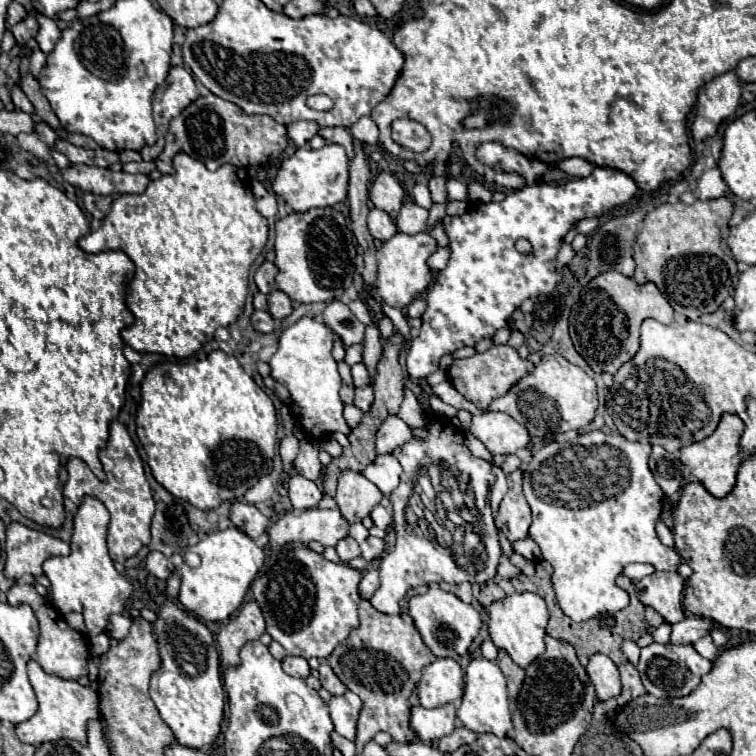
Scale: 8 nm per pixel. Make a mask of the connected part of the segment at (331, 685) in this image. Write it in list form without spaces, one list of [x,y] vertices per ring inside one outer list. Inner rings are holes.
[[[321,660],[321,666],[319,666],[319,680],[323,684],[323,688],[331,694],[331,696],[341,696],[347,692],[345,684],[333,674],[333,670],[329,668],[327,660]]]

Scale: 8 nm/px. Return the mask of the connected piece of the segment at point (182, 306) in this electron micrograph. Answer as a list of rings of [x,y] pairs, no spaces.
[[[177,154],[173,158],[175,174],[151,180],[143,194],[123,194],[117,198],[103,218],[97,232],[79,240],[85,252],[121,250],[135,264],[135,276],[127,286],[127,308],[135,316],[135,324],[121,332],[127,346],[137,352],[163,354],[169,358],[187,358],[197,352],[221,326],[229,326],[243,310],[249,292],[249,268],[267,244],[267,218],[255,208],[245,168],[225,164],[209,172],[203,162]]]

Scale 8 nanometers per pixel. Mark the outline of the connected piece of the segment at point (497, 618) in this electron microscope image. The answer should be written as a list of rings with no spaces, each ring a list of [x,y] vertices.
[[[523,592],[523,594],[509,594],[505,600],[493,602],[489,608],[489,636],[493,640],[493,644],[501,650],[507,650],[507,654],[511,656],[511,660],[521,666],[527,668],[537,656],[541,656],[545,652],[545,626],[547,626],[547,604],[541,596],[533,594],[533,592]]]

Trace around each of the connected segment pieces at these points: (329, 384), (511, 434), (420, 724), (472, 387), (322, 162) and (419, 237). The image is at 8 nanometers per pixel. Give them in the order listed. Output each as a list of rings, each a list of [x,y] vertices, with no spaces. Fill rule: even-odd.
[[[301,318],[281,332],[279,348],[269,362],[271,376],[279,380],[291,394],[291,410],[299,426],[313,440],[321,440],[335,432],[351,432],[343,418],[343,402],[339,398],[341,376],[337,370],[337,362],[331,356],[333,340],[333,332],[323,322],[315,318]]]
[[[505,412],[473,416],[469,432],[481,440],[491,454],[515,454],[529,444],[527,428]]]
[[[445,704],[433,710],[419,706],[411,708],[411,728],[419,736],[421,742],[435,742],[455,730],[455,706]]]
[[[491,346],[483,354],[475,354],[471,358],[463,360],[453,360],[451,368],[447,370],[449,382],[467,398],[471,400],[477,408],[487,408],[495,398],[503,396],[515,382],[519,382],[527,374],[525,360],[519,358],[517,350],[509,346]]]
[[[329,144],[319,150],[297,148],[297,152],[281,162],[281,168],[271,182],[273,192],[295,212],[307,212],[311,208],[327,208],[339,204],[347,198],[349,184],[349,160],[345,148],[339,144]]]
[[[397,232],[391,240],[383,242],[383,246],[377,250],[377,264],[379,264],[379,276],[377,276],[377,294],[387,302],[389,306],[403,310],[407,308],[423,290],[427,290],[429,282],[433,280],[433,274],[427,266],[427,258],[437,250],[435,240],[427,232],[419,234],[403,234]]]

